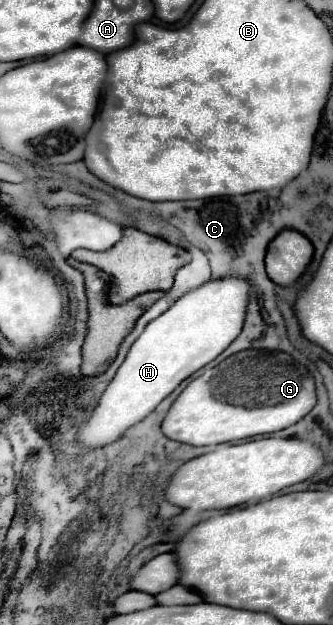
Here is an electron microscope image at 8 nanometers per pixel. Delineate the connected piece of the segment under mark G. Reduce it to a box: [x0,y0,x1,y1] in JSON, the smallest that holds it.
[161,350,315,446]

